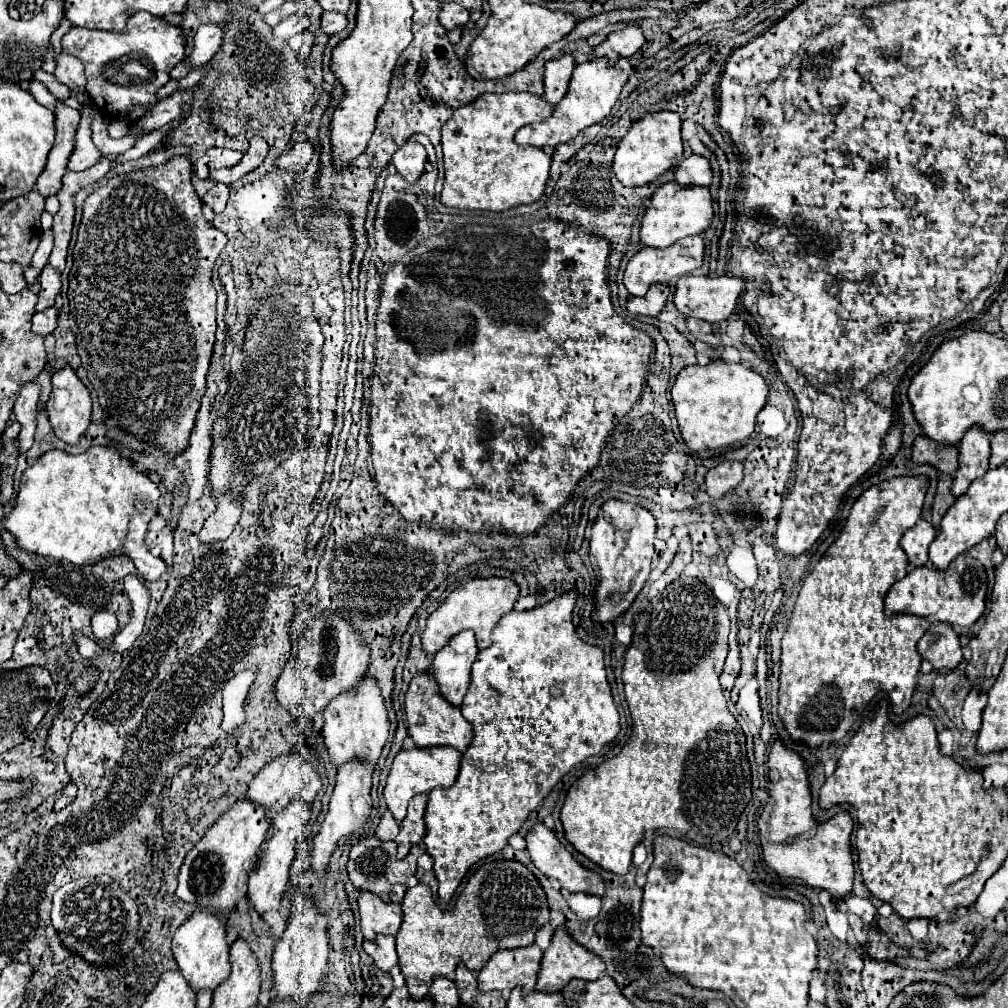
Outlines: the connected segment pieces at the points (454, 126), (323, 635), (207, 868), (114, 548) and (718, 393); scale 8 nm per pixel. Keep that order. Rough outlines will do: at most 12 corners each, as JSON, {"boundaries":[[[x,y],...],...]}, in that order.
{"boundaries":[[[483,93],[443,125],[441,203],[537,201],[551,157],[519,127],[553,107]],[[337,613],[295,621],[275,683],[291,717],[315,719],[355,689],[369,649]],[[237,801],[185,857],[175,895],[229,915],[269,821]],[[117,447],[43,453],[3,525],[29,553],[127,555],[145,581],[159,483]],[[715,359],[681,369],[671,397],[685,445],[745,441],[765,379]]]}

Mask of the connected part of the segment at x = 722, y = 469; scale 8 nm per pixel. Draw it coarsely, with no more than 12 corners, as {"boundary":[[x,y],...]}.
{"boundary":[[725,461],[707,477],[707,493],[715,499],[737,487],[743,465]]}

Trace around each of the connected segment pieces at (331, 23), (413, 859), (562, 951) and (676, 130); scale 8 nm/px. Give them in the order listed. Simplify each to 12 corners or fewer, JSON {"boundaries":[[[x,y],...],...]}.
{"boundaries":[[[325,11],[321,29],[327,35],[339,33],[347,27],[347,17]],[[361,839],[347,873],[361,891],[391,901],[391,887],[415,875],[421,845],[397,859],[395,841]],[[559,927],[541,959],[537,991],[593,981],[605,963]],[[673,111],[639,119],[619,141],[613,173],[641,187],[683,161]]]}

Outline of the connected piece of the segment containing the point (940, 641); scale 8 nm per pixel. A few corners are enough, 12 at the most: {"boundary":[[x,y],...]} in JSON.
{"boundary":[[931,623],[917,643],[935,669],[951,671],[963,661],[951,625]]}

